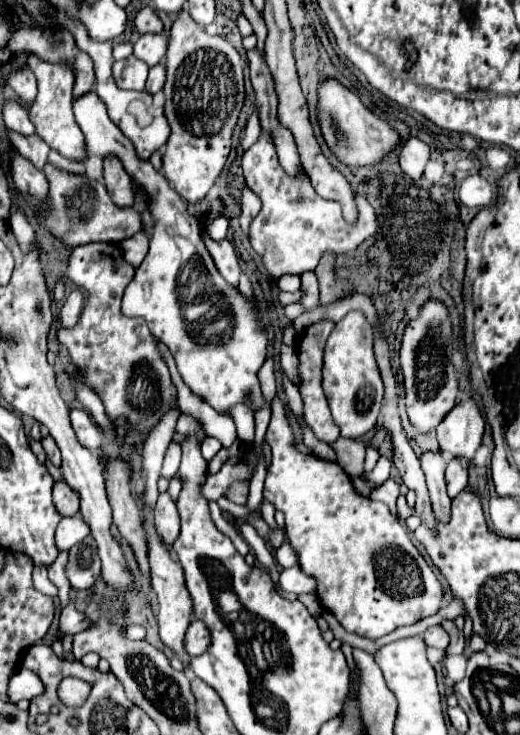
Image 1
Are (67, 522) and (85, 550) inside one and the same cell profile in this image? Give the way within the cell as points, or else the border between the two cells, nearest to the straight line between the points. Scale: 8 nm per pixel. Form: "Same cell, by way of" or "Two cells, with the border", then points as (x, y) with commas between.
Two cells, with the border (69, 550), (74, 545), (77, 545), (80, 541), (83, 541), (88, 535), (91, 535)

